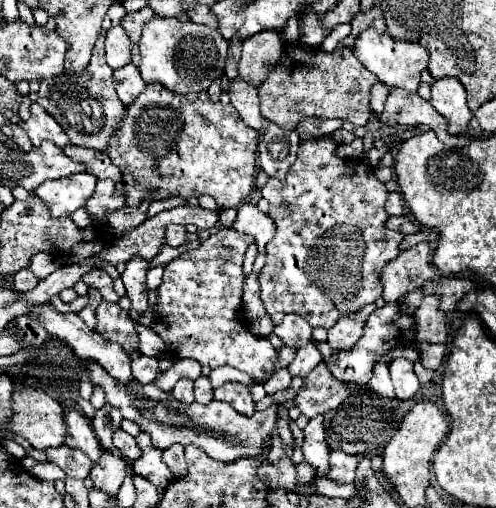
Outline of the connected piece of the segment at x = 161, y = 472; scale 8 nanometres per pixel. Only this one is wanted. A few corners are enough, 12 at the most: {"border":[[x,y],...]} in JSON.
{"border":[[148,432],[136,440],[142,458],[132,464],[134,474],[166,488],[174,474],[152,446]]}

